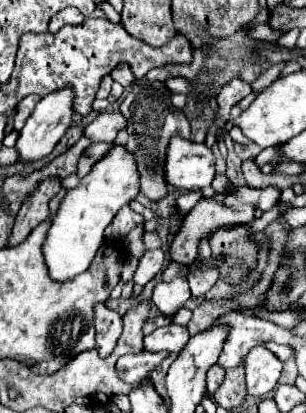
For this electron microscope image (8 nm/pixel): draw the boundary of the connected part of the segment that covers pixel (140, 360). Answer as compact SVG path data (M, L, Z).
M142 351L138 355L122 355L116 363L118 375L126 383L138 383L142 379L148 379L150 373L168 357L166 351Z

